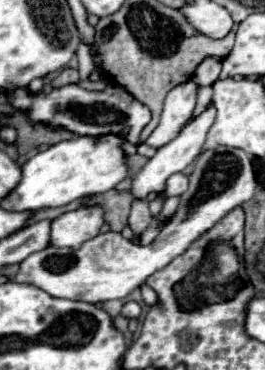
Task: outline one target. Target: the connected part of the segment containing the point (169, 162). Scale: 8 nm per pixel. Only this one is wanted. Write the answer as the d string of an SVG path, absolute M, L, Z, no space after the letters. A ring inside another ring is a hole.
M208 105L206 111L204 111L200 117L196 117L190 125L186 125L186 127L178 133L176 139L172 139L168 145L160 147L160 149L156 151L156 155L154 155L152 159L148 159L148 163L146 163L146 165L134 175L134 179L132 179L130 193L132 193L134 199L142 199L142 201L144 201L152 191L164 191L168 177L174 175L174 173L182 173L182 171L200 155L202 145L204 145L204 141L206 141L206 133L208 133L210 125L214 123L214 115L216 115L214 107Z

